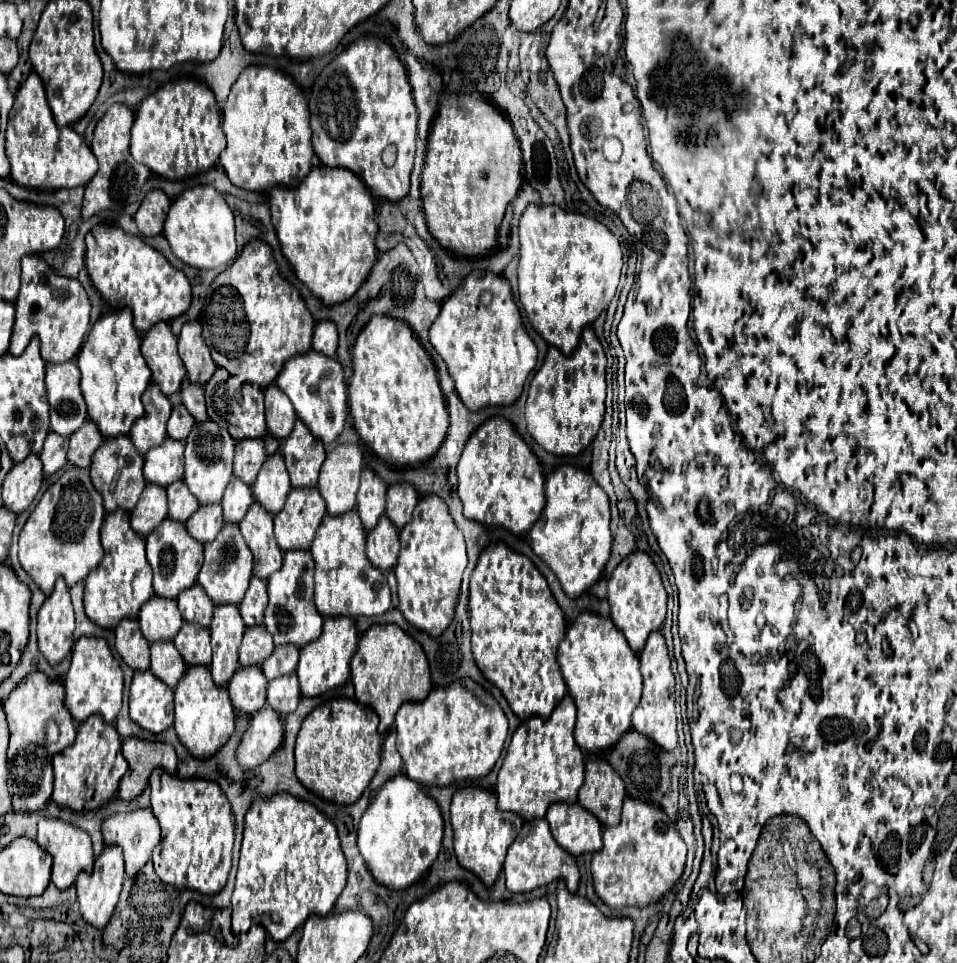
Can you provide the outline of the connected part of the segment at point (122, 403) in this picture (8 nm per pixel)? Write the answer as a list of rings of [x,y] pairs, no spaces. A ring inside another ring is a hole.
[[[124,307],[124,309],[118,309],[114,313],[100,317],[100,321],[96,321],[94,327],[90,329],[90,333],[76,357],[76,363],[78,363],[80,375],[82,375],[80,387],[82,387],[86,405],[88,405],[88,417],[100,425],[100,433],[104,437],[116,437],[120,433],[128,433],[132,423],[144,413],[140,397],[150,383],[150,369],[140,355],[140,333],[132,325],[132,311],[128,307]]]

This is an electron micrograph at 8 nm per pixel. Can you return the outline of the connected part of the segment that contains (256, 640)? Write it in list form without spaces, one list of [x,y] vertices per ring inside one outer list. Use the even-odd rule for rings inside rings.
[[[264,625],[248,627],[240,645],[240,665],[242,667],[262,665],[272,651],[274,651],[274,643],[268,629]]]

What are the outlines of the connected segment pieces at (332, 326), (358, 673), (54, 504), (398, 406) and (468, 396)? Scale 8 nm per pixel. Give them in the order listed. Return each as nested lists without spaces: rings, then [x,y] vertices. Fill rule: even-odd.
[[[318,321],[314,329],[314,339],[312,339],[312,349],[320,351],[328,357],[336,355],[336,345],[338,345],[338,329],[334,321]]]
[[[372,625],[358,639],[356,653],[350,661],[352,683],[356,689],[356,701],[364,705],[372,705],[372,709],[380,717],[378,731],[384,735],[392,723],[398,707],[408,699],[424,699],[430,689],[430,667],[424,655],[424,649],[406,635],[398,625]]]
[[[68,467],[64,475],[48,487],[28,517],[18,541],[20,565],[44,593],[52,593],[58,577],[64,577],[70,587],[84,581],[86,573],[90,573],[102,561],[100,525],[104,515],[102,495],[92,485],[88,471]]]
[[[388,315],[372,317],[356,337],[352,347],[352,365],[354,373],[348,385],[348,407],[360,439],[370,445],[380,459],[392,465],[416,465],[432,457],[446,437],[448,411],[438,385],[436,367],[428,353],[424,353],[424,347],[416,341],[408,323]]]
[[[492,271],[470,273],[460,287],[442,303],[440,315],[430,327],[430,341],[448,365],[456,391],[472,411],[492,405],[512,405],[524,387],[526,377],[536,367],[538,349],[528,337],[520,311],[514,303],[506,277]],[[482,291],[492,291],[492,305],[482,307]]]

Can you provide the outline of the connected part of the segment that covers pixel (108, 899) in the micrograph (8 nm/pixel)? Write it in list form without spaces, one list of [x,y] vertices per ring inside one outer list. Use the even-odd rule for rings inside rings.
[[[106,845],[104,851],[96,857],[92,873],[82,871],[76,879],[78,903],[80,903],[80,913],[82,913],[84,921],[88,921],[96,927],[104,927],[110,921],[112,911],[114,911],[114,907],[118,903],[118,897],[120,897],[120,891],[122,891],[122,881],[124,881],[122,849],[118,845]]]

